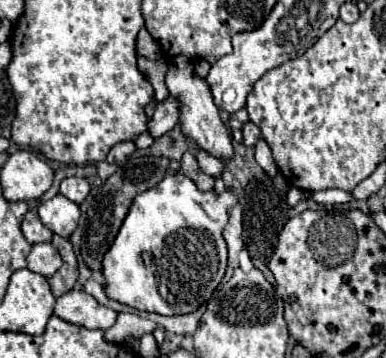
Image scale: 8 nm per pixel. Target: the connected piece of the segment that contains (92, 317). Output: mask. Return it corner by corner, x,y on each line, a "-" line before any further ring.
70,290
56,298
54,314
70,324
78,324
84,328
100,328
108,330
116,322
116,312
98,304
92,296
80,290

